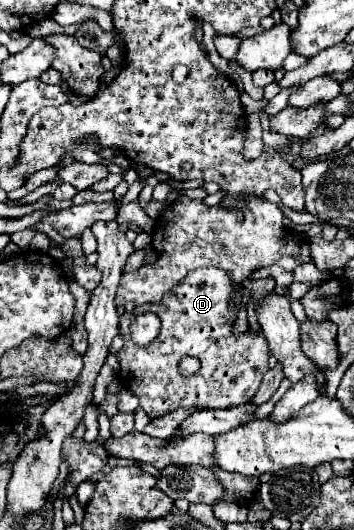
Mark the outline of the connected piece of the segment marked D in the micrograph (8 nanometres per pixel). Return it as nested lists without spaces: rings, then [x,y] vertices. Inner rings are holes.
[[[199,268],[199,270],[189,272],[189,276],[185,276],[185,280],[177,288],[173,288],[173,292],[167,292],[161,302],[141,308],[141,312],[145,312],[145,310],[155,312],[161,320],[161,332],[149,346],[135,344],[131,338],[131,332],[129,332],[129,326],[139,310],[125,312],[121,316],[119,330],[125,336],[125,346],[117,352],[117,358],[121,362],[119,380],[127,390],[131,390],[139,398],[139,406],[147,412],[147,416],[151,420],[161,418],[181,406],[183,408],[197,406],[197,404],[201,404],[201,408],[241,406],[241,404],[251,402],[251,398],[259,390],[263,374],[269,370],[267,340],[265,340],[265,336],[249,336],[247,332],[241,336],[231,334],[231,326],[237,318],[233,316],[233,312],[229,312],[229,292],[231,292],[229,276],[225,276],[225,272],[221,272],[219,268]],[[183,356],[195,356],[201,360],[201,370],[197,372],[199,378],[197,376],[183,378],[177,372],[177,364]]]

